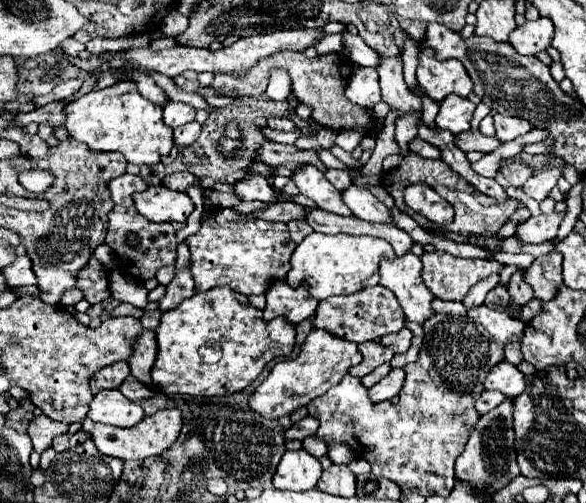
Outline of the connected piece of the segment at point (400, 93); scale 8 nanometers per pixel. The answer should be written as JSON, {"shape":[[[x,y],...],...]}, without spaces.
{"shape":[[[402,29],[394,33],[394,41],[400,49],[396,58],[388,58],[378,54],[378,74],[380,74],[380,88],[382,88],[382,100],[388,102],[390,108],[396,108],[400,114],[406,114],[410,110],[422,110],[420,100],[408,90],[403,76],[404,41],[407,33]]]}

